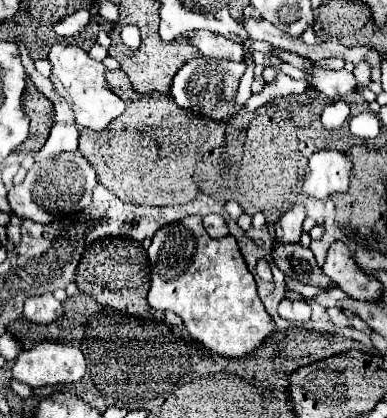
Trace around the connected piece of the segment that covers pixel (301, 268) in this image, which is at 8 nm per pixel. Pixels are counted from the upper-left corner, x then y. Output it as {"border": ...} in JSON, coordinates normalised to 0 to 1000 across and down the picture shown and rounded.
{"border":[[[705,569],[700,608],[716,641],[736,651],[747,665],[824,689],[860,689],[855,670],[840,656],[829,656],[809,617],[809,603],[778,589],[773,579],[731,579],[721,569]]]}

